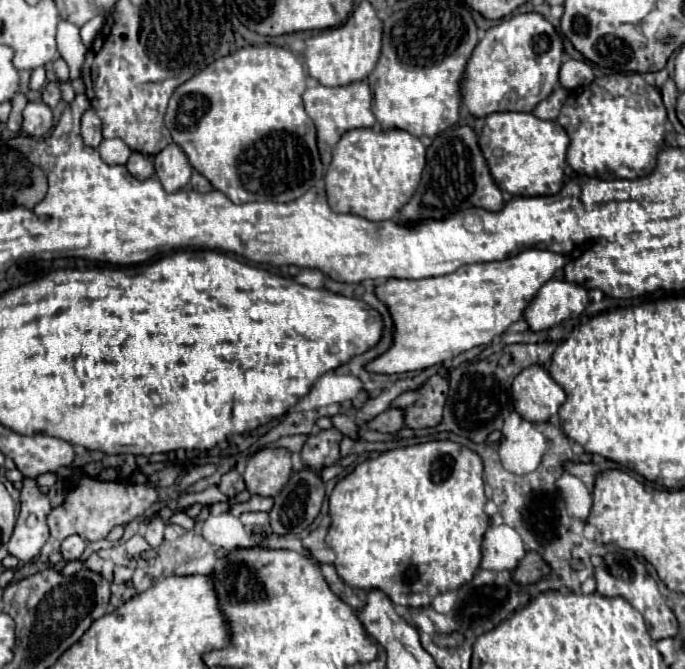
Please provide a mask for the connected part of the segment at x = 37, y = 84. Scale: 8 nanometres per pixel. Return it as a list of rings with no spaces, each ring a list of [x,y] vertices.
[[[44,66],[38,67],[32,71],[29,88],[31,90],[40,90],[46,84],[46,71]]]

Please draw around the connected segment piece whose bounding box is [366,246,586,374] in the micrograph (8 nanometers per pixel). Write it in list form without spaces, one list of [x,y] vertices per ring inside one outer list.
[[[578,246],[568,256],[556,254],[550,250],[530,248],[512,258],[506,258],[506,260],[468,264],[468,266],[462,266],[456,272],[444,274],[444,276],[432,276],[432,278],[424,278],[424,280],[390,278],[384,284],[378,284],[376,296],[390,308],[390,314],[396,324],[396,334],[394,334],[394,346],[386,354],[372,360],[366,366],[366,370],[376,372],[376,374],[404,374],[404,372],[412,372],[412,370],[424,370],[424,368],[442,364],[444,360],[450,360],[474,346],[490,344],[496,336],[504,334],[504,330],[510,324],[524,318],[526,308],[536,298],[538,290],[550,278],[554,278],[556,272],[562,272],[570,260],[578,258],[584,252],[584,248],[586,246]]]

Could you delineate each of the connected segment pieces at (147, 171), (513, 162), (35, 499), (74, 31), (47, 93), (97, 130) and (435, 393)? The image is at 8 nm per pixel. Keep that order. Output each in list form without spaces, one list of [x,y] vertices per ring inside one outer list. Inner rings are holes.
[[[134,152],[134,154],[128,158],[126,168],[128,168],[128,172],[130,172],[136,180],[148,180],[148,178],[154,176],[154,166],[152,166],[152,162],[150,162],[146,156],[138,154],[138,152]]]
[[[496,112],[486,118],[486,124],[478,136],[478,144],[486,158],[490,174],[496,180],[500,190],[510,192],[512,196],[550,196],[550,194],[558,194],[558,190],[562,188],[562,178],[566,168],[566,150],[568,150],[570,138],[558,122],[540,120],[528,112]]]
[[[24,478],[24,488],[20,494],[20,516],[8,542],[8,552],[22,562],[30,562],[40,554],[40,548],[50,536],[46,526],[46,514],[52,506],[34,478]]]
[[[60,20],[56,42],[58,42],[60,56],[66,60],[68,68],[70,68],[70,80],[80,78],[80,68],[84,64],[86,46],[80,42],[78,28],[66,20]]]
[[[48,82],[46,88],[44,88],[44,94],[42,94],[42,100],[50,106],[50,108],[56,108],[56,104],[60,102],[62,94],[60,94],[60,86],[58,82]]]
[[[92,108],[82,116],[82,138],[84,138],[86,146],[92,146],[92,148],[98,148],[98,144],[104,140],[100,118],[96,116],[96,112]]]
[[[434,374],[420,388],[402,392],[392,406],[404,412],[406,428],[432,428],[442,422],[442,410],[448,398],[448,382]]]

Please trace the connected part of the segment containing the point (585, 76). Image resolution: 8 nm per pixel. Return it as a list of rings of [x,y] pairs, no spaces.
[[[566,60],[560,68],[560,86],[564,86],[566,90],[586,86],[592,80],[594,80],[594,72],[592,72],[592,66],[588,62]]]

